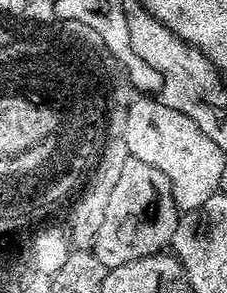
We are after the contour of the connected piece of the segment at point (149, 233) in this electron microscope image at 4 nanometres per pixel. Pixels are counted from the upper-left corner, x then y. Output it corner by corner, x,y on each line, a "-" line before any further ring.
128,155
121,175
118,176
117,183
110,192
105,208
104,223
101,224
95,237
93,251
97,255
97,259
101,259
101,263
106,269
121,267
121,263
154,258
154,253
161,252
163,248
166,250
170,246
171,240
175,238
180,216
181,210
175,206
169,179
165,179
165,175
161,175
161,171
157,171
157,167
152,167
149,163
141,163
141,159

